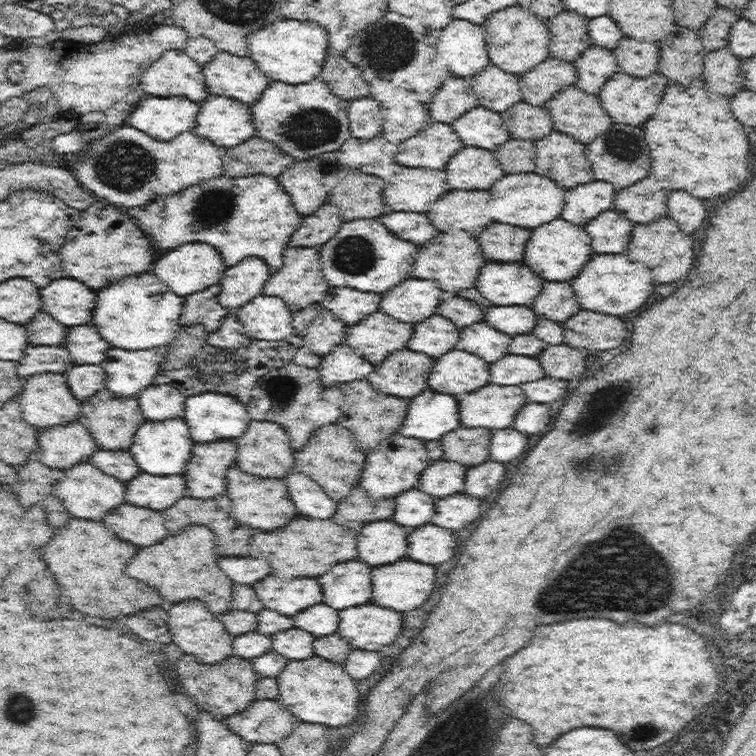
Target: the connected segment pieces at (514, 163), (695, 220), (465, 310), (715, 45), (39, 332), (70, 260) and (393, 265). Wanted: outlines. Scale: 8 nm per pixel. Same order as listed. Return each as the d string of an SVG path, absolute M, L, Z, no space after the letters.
M513 138L498 146L493 153L506 175L534 173L537 148L533 142Z
M676 192L670 198L668 218L676 220L686 234L692 234L692 232L698 232L706 222L708 210L698 198L686 192Z
M455 296L442 302L438 312L444 318L451 320L456 328L463 329L475 322L484 321L487 309L480 308L471 300L462 298L462 296Z
M720 7L714 10L712 18L700 31L700 40L708 53L722 50L729 46L732 26L739 19L737 12Z
M43 310L25 326L28 330L30 343L33 346L63 347L67 344L70 327L59 323Z
M103 200L80 213L80 219L68 232L61 253L66 277L82 281L96 290L106 290L126 276L150 272L161 250L128 212Z
M376 217L342 223L334 239L322 248L320 260L322 260L325 279L330 282L331 287L354 287L362 292L380 292L384 295L386 292L393 290L398 284L402 284L404 280L410 278L418 254L420 254L420 248L417 244L400 239L394 232L389 230L387 224L382 221L382 217Z

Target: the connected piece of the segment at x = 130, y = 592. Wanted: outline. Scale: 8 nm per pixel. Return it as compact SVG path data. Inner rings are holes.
M76 518L44 548L44 560L60 584L62 602L68 600L76 610L106 620L120 618L122 614L136 616L162 606L162 598L154 588L126 576L124 570L134 560L134 554L138 554L138 548L114 536L102 522Z

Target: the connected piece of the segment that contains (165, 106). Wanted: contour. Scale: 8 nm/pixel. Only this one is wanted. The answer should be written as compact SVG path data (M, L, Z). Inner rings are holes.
M145 96L126 118L125 124L151 136L158 142L170 142L182 132L196 127L200 105L184 96L155 98Z

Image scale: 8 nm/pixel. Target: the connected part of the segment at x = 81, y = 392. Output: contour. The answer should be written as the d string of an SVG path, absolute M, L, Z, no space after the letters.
M77 365L65 375L72 392L81 402L107 388L106 371L100 365Z

